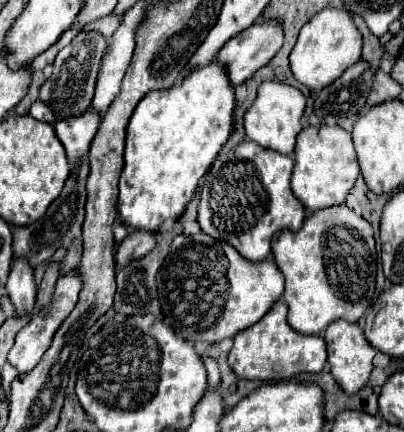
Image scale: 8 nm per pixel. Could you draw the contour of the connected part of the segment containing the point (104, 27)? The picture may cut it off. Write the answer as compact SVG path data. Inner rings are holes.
M103 17L101 21L97 21L97 25L91 25L91 29L97 29L101 33L105 33L105 37L111 37L113 31L117 29L117 23L121 23L121 17Z

